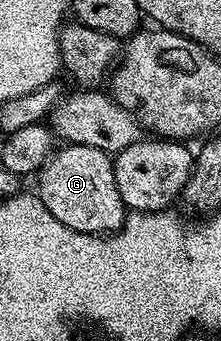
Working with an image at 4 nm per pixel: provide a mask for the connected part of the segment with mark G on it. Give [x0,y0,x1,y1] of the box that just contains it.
[38,144,126,236]

